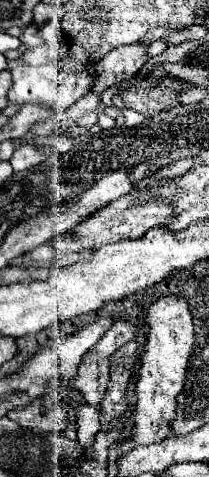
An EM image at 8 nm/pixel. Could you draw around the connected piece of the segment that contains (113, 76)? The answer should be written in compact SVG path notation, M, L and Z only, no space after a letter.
M137 42L131 46L119 46L115 52L107 54L103 62L99 62L99 80L91 88L93 94L103 94L107 88L133 78L143 64L149 60L147 46Z

